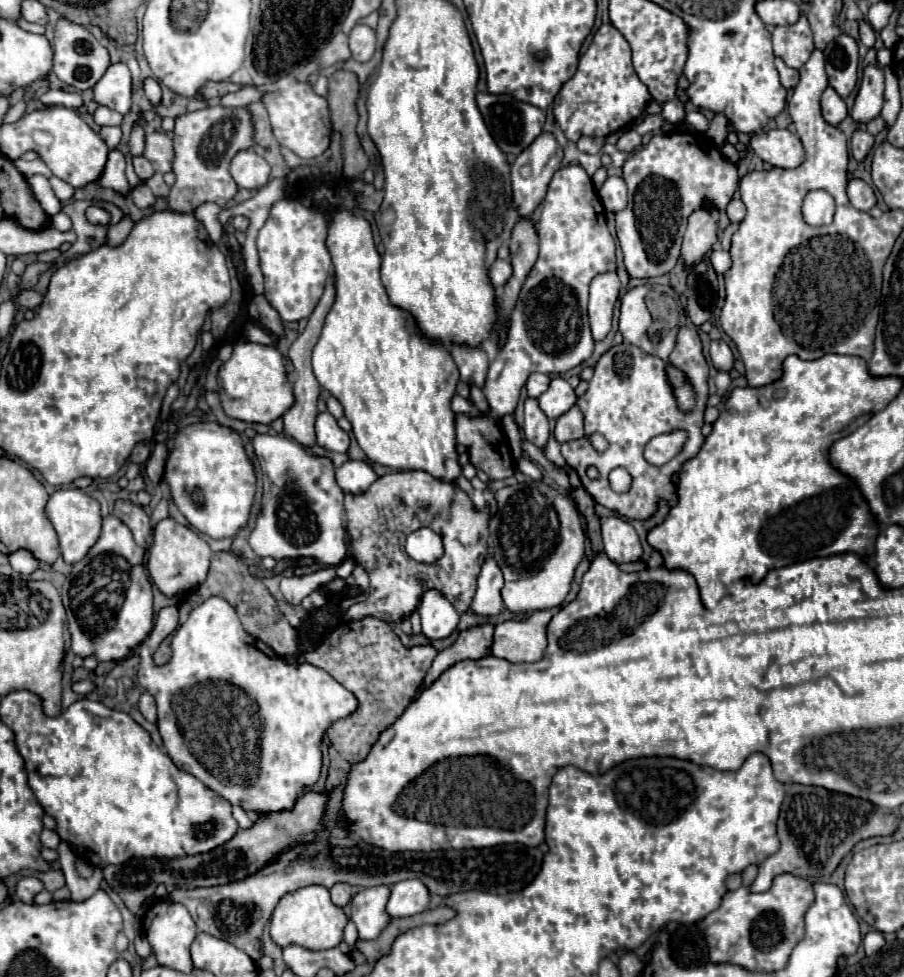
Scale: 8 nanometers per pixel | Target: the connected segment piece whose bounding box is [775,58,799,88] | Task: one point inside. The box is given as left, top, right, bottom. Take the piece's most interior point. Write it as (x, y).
(789, 78)

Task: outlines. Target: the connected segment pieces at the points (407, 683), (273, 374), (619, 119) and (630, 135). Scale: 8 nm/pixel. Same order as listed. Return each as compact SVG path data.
M377 618L347 622L331 632L315 650L303 654L305 662L329 672L359 700L359 708L351 716L335 722L327 732L331 746L341 758L351 764L365 760L379 734L387 730L413 702L435 656L437 650L433 646L405 648L393 628Z
M255 342L235 344L231 358L219 368L217 384L225 414L243 422L271 424L273 420L281 418L295 402L293 388L285 374L283 356L275 346L263 346Z
M603 24L595 32L587 52L579 58L575 76L557 92L553 116L565 136L577 142L581 136L607 136L625 128L645 112L649 102L651 94L633 70L627 40L613 24Z
M625 130L619 140L617 140L617 148L621 152L633 152L637 146L641 144L641 136L635 130Z

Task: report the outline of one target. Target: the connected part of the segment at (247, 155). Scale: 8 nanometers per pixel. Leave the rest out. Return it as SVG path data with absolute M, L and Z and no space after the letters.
M253 150L239 152L231 162L231 176L245 190L259 190L269 182L269 164Z

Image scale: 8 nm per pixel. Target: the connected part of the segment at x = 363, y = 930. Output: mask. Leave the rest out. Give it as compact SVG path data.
M373 886L353 896L349 906L351 906L351 920L359 932L359 940L375 940L387 926L389 922L385 912L387 894L389 894L387 886Z

